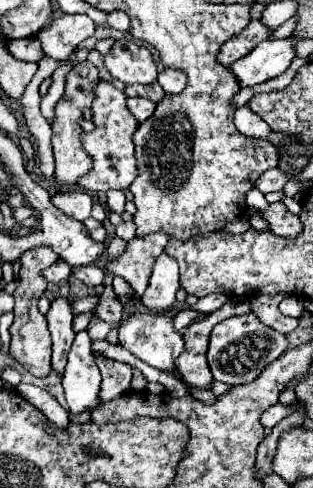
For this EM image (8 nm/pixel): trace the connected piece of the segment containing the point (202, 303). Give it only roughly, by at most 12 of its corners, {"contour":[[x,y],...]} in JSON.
{"contour":[[208,294],[192,310],[210,314],[228,300],[226,294]]}

